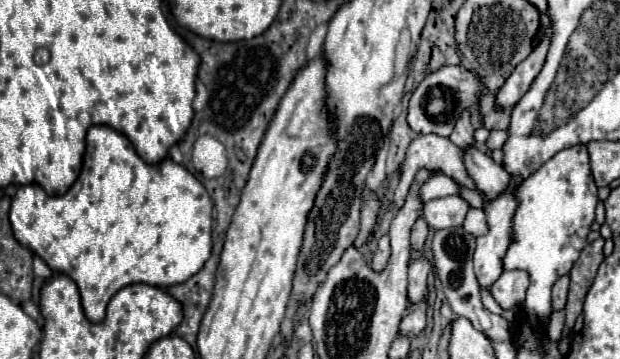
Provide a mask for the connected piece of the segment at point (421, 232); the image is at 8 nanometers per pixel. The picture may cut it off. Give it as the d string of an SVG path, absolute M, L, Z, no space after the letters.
M417 219L411 231L411 247L415 251L423 251L423 245L427 241L427 233L429 233L429 225L425 223L425 219Z

